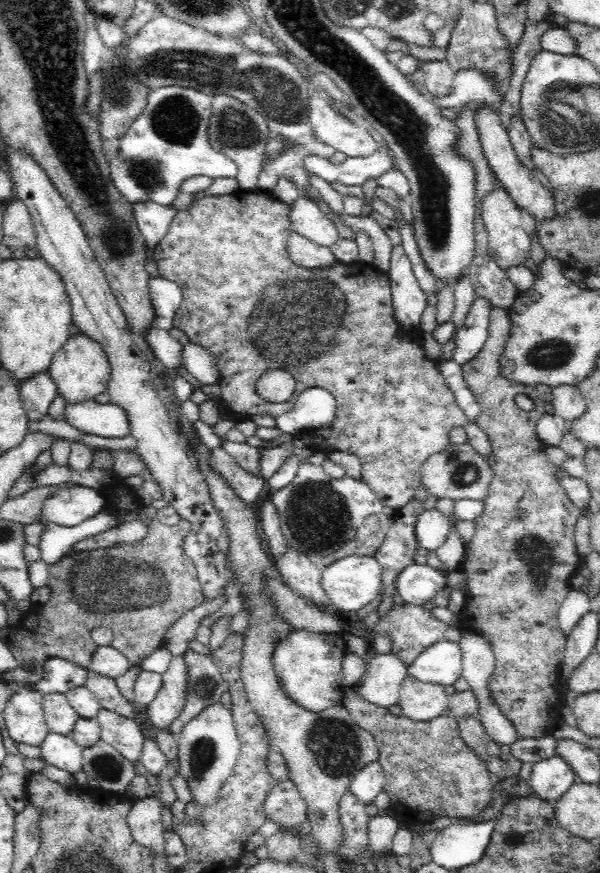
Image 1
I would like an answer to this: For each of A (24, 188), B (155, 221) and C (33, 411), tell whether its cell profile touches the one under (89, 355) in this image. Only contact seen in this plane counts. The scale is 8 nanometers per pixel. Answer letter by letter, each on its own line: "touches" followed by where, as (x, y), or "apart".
A: touches (104, 355)
B: apart
C: touches (53, 381)

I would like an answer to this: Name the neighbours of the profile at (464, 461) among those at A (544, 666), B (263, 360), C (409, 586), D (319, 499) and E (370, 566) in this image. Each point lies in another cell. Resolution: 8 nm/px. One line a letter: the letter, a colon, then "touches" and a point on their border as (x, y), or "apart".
A: touches (489, 480)
B: touches (429, 457)
C: apart
D: apart
E: apart

